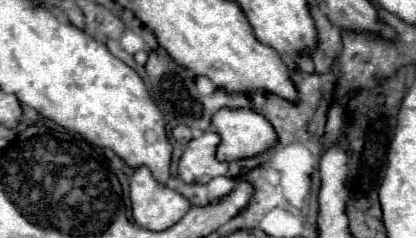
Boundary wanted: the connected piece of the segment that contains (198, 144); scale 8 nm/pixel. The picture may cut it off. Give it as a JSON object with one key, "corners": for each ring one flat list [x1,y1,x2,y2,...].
{"corners":[[206,131,198,139,192,139,178,165,180,179,186,183,202,183,206,185,210,179,228,173,228,163,216,159,216,147,220,143,220,135,216,131]]}

